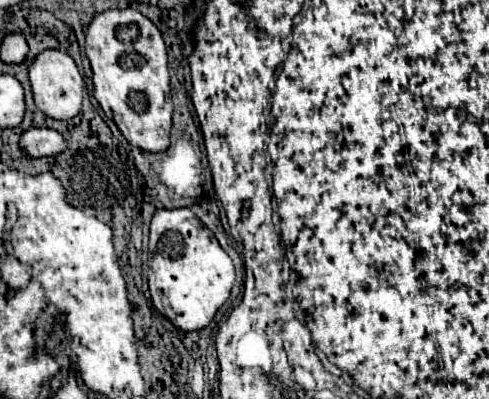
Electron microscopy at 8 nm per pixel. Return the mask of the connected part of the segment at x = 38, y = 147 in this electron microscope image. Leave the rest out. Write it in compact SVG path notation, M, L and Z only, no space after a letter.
M30 127L20 137L20 147L28 151L30 157L46 157L58 155L66 149L66 141L62 133L48 127Z

